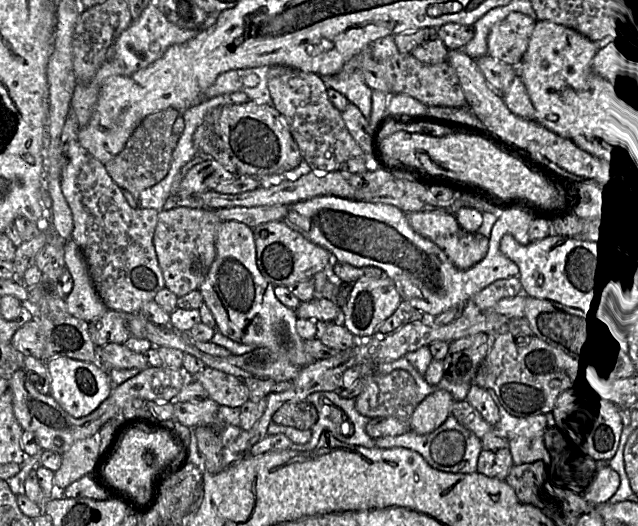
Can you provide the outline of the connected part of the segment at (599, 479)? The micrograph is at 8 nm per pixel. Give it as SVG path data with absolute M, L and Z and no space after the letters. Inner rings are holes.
M601 463L591 478L584 484L584 492L595 505L599 505L615 494L620 484L620 476L609 464Z

